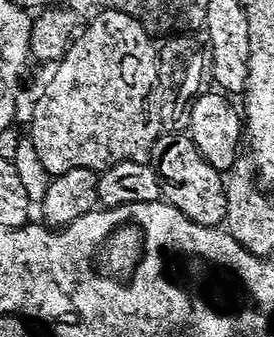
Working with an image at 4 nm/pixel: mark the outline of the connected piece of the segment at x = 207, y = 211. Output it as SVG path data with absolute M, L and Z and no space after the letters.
M182 132L174 134L168 139L170 142L165 147L162 145L161 159L155 162L157 173L161 175L161 184L163 187L164 201L169 202L175 208L183 211L188 218L195 220L204 226L221 226L225 221L225 213L227 212L227 196L225 195L226 179L223 177L222 171L217 170L208 162L199 152L199 148L188 133Z

